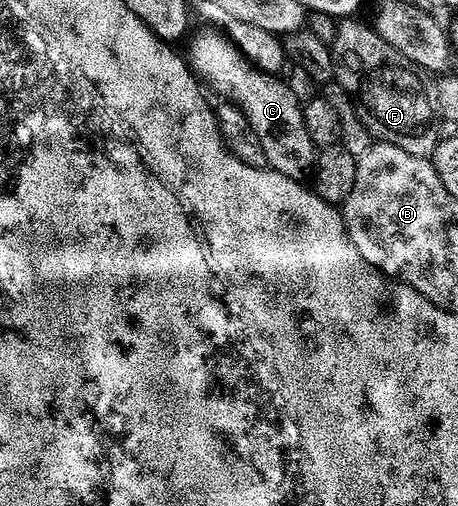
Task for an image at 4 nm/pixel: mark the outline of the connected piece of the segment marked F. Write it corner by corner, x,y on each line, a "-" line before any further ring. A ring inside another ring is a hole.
341,17
335,25
336,38
330,41
336,72
334,81
348,92
362,123
376,141
402,147
402,151
410,151
410,155
431,158
438,137
434,125
432,129
432,98
426,81
424,85
420,78
423,76
412,66
410,59
394,51
371,24
363,25
360,19

